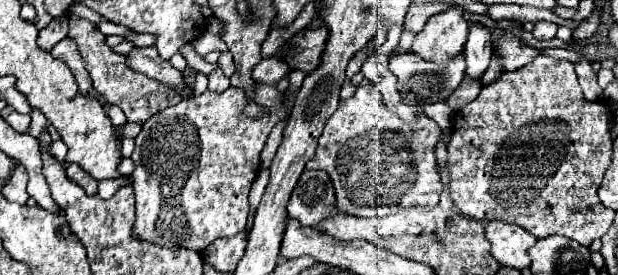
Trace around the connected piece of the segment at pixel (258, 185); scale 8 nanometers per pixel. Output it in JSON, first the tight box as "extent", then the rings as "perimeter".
{"extent":[249,168,269,208],"perimeter":[[[265,168],[265,170],[261,170],[261,172],[259,172],[257,180],[255,180],[255,182],[253,182],[253,186],[251,186],[251,194],[249,194],[251,208],[257,208],[257,206],[259,206],[259,200],[261,200],[261,196],[263,196],[265,186],[267,186],[267,180],[269,180],[269,170]]]}

